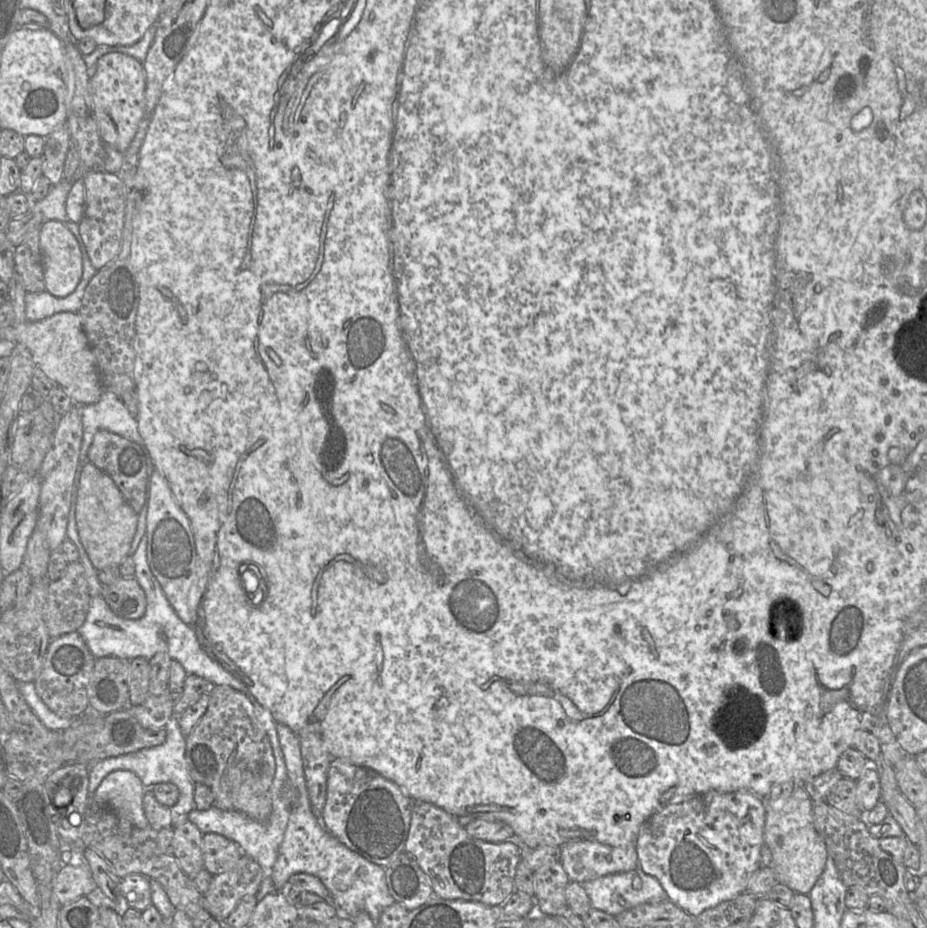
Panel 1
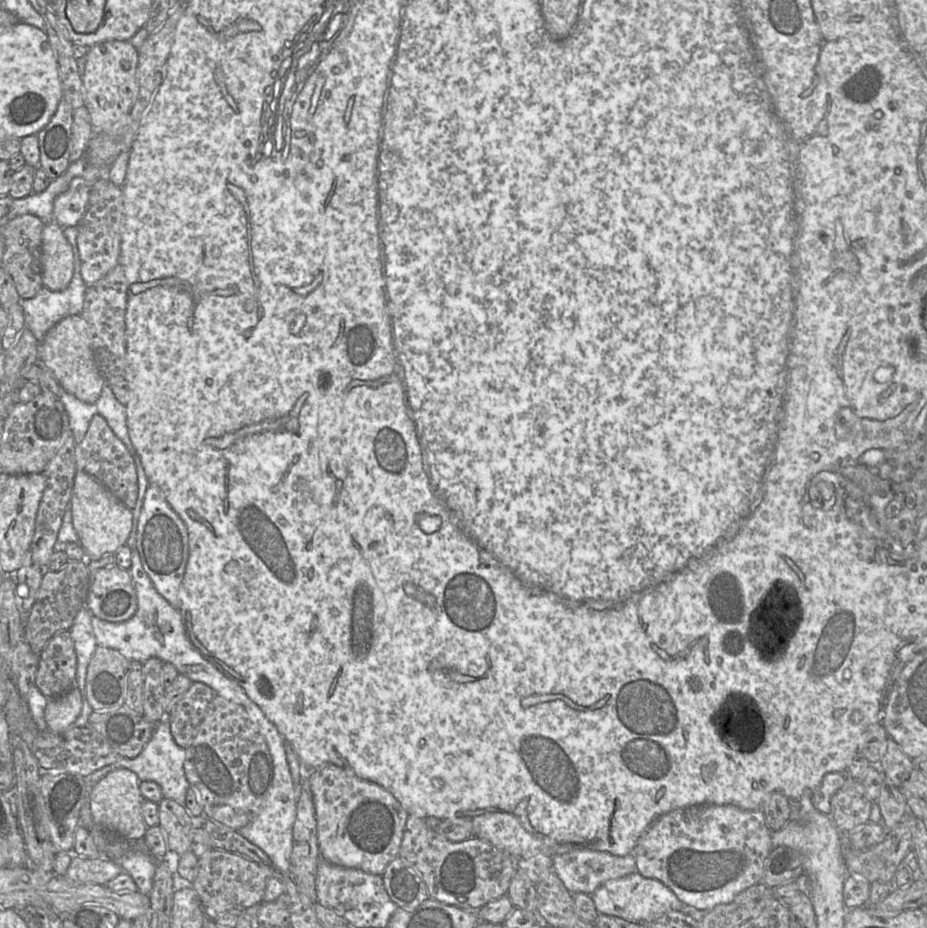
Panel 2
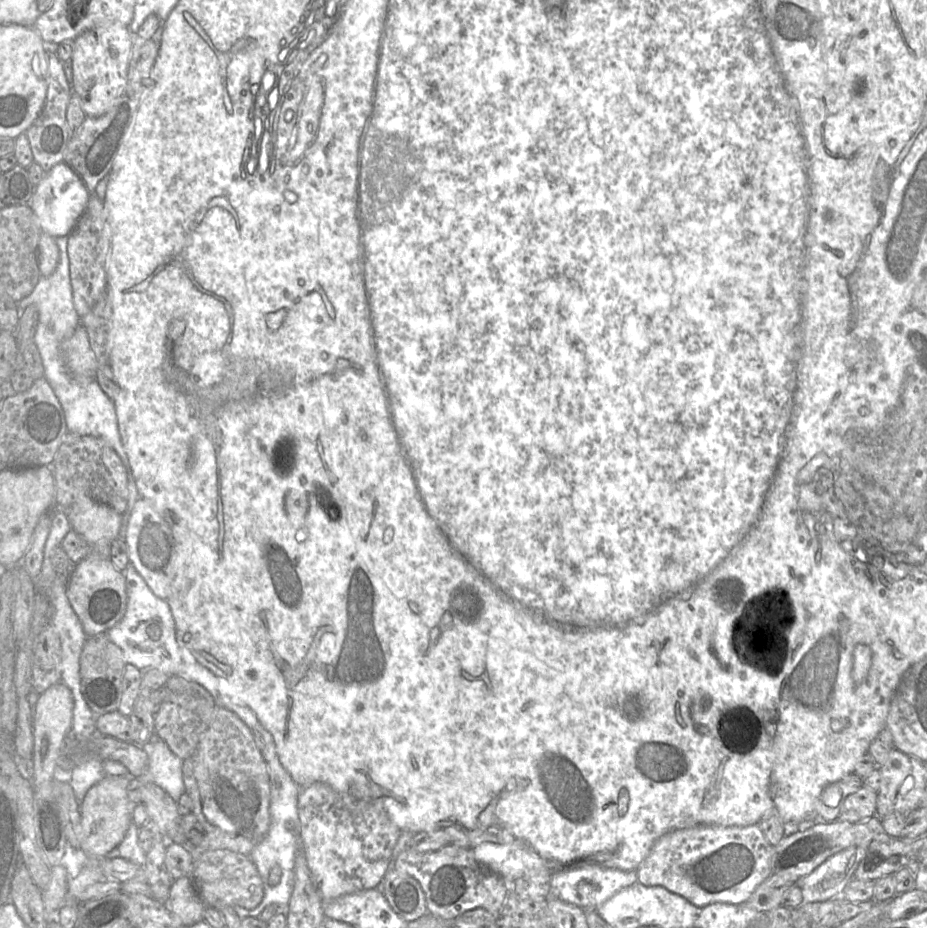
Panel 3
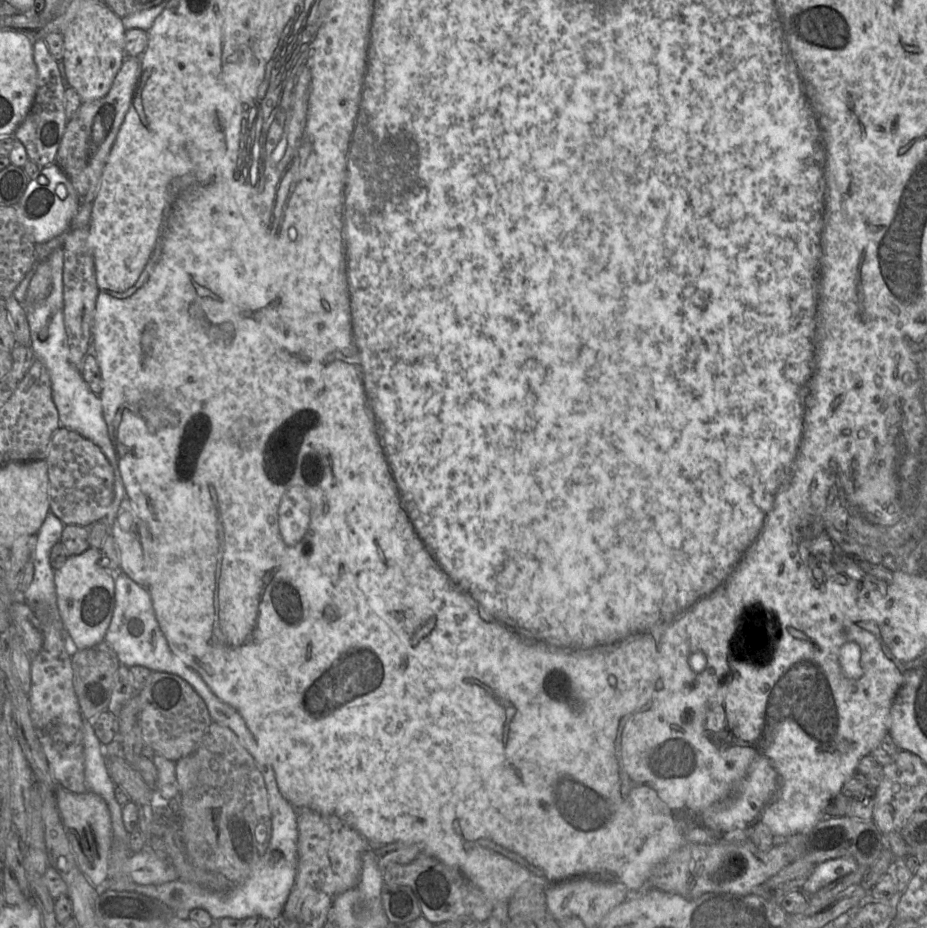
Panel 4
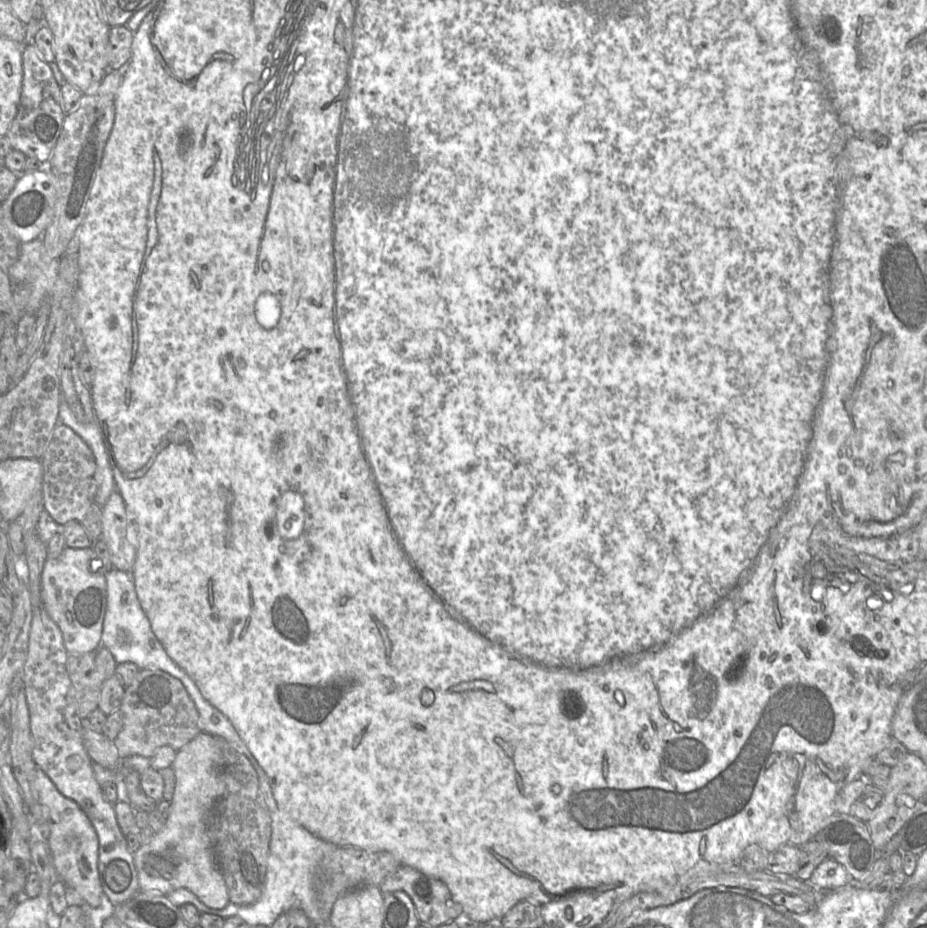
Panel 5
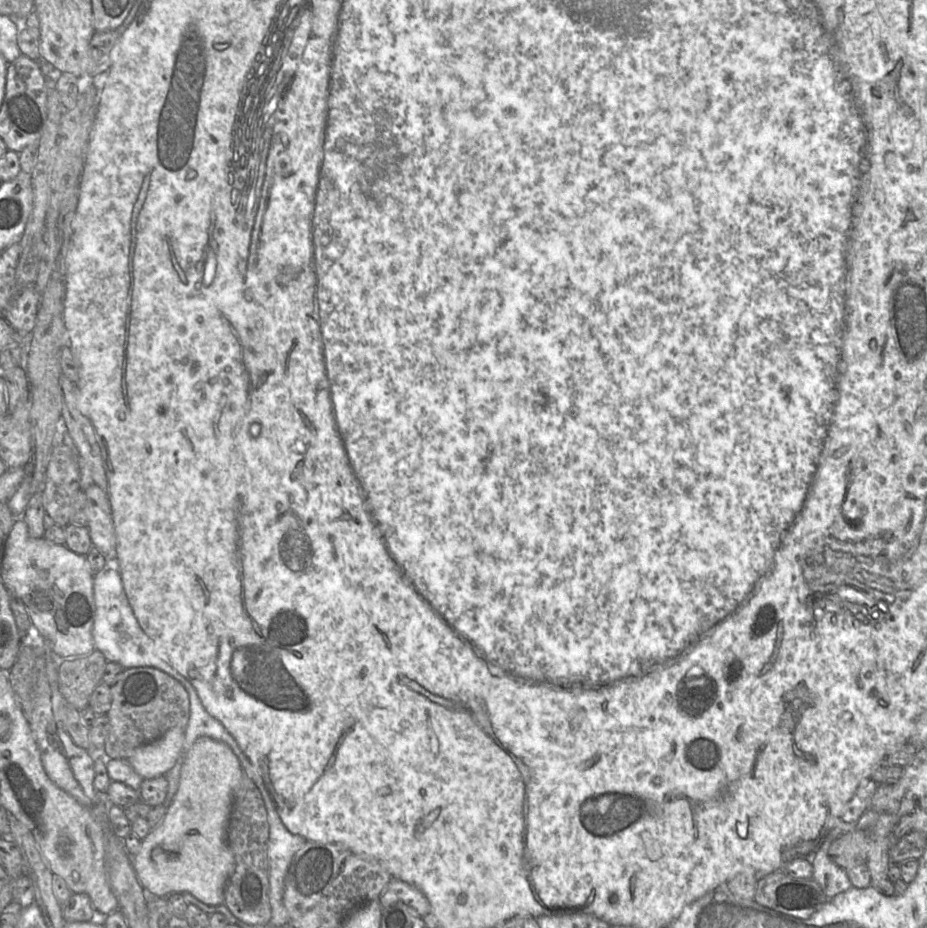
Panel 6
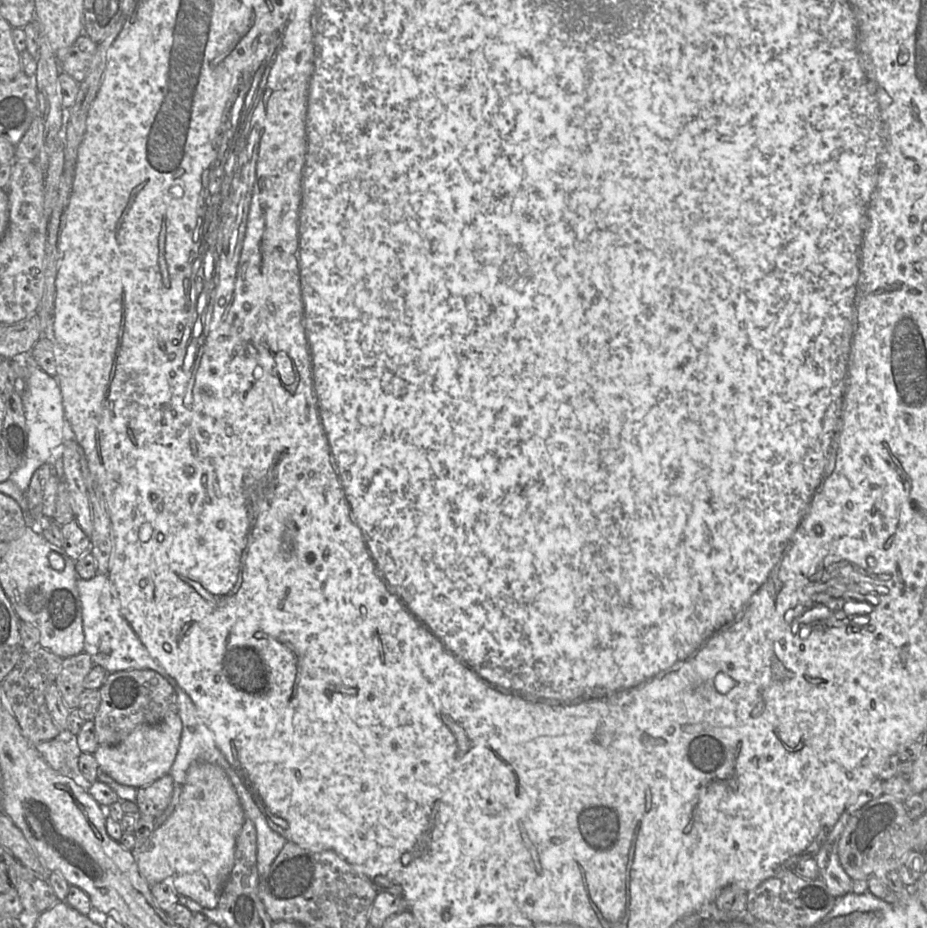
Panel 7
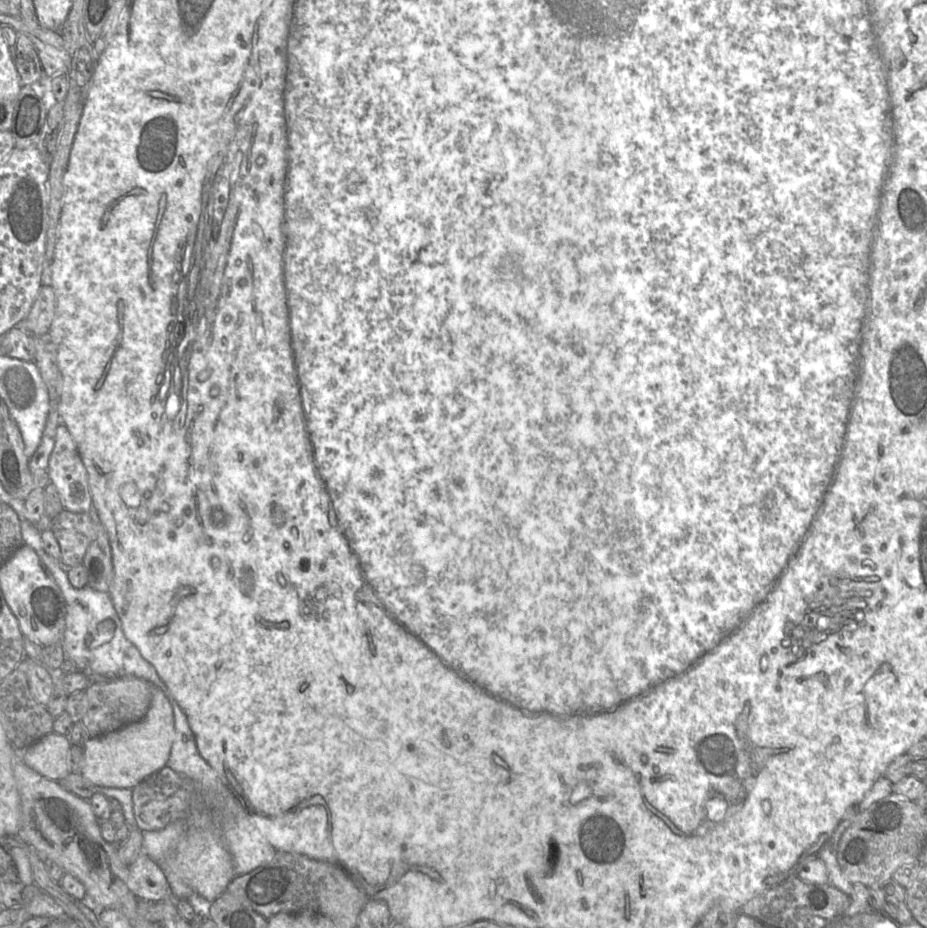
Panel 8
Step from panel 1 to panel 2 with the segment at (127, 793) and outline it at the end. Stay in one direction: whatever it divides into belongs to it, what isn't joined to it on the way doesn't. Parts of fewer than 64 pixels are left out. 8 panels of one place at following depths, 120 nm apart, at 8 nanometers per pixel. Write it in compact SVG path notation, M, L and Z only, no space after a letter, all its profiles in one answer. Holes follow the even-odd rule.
M126 768L111 771L100 779L90 792L90 809L95 824L130 842L142 842L148 826L141 813L144 798L140 782L137 774Z

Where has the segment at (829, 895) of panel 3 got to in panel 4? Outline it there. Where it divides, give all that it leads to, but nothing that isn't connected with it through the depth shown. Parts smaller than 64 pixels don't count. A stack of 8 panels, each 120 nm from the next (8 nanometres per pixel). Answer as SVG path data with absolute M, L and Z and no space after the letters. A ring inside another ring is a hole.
M840 857L826 860L814 867L801 890L805 894L814 894L829 883L846 876L858 869L853 857Z

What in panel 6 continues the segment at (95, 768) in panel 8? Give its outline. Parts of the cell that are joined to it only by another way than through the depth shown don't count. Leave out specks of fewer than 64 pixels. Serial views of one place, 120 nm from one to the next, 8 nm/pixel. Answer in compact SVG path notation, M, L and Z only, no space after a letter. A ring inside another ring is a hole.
M169 729L160 738L136 749L127 760L143 779L165 776L182 756L184 739L184 729Z

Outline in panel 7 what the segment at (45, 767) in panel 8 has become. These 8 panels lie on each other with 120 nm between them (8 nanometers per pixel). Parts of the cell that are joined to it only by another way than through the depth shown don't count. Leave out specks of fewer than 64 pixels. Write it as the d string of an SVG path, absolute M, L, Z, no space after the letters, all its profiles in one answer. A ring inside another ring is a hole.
M60 731L57 738L36 745L38 752L52 769L70 778L79 776L78 757L81 751L75 738L68 732Z

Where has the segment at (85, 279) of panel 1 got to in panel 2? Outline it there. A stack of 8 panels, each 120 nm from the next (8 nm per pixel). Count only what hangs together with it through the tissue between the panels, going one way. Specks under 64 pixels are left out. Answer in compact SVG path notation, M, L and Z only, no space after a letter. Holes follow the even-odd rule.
M77 226L63 227L63 233L72 246L74 256L74 274L71 282L62 291L51 291L43 286L34 297L20 300L26 327L29 328L39 343L44 339L47 332L59 321L71 315L80 315L84 304L87 285L81 276L81 260L77 246L78 228Z

